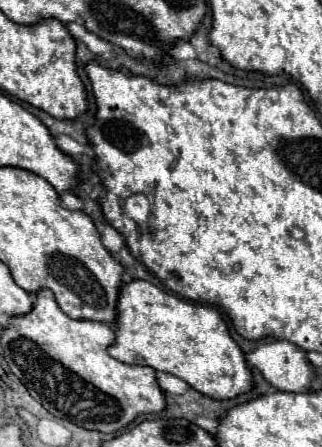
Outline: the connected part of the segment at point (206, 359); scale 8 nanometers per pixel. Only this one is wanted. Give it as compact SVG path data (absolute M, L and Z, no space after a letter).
M131 280L123 284L119 290L117 318L113 330L115 330L115 342L107 348L107 354L125 364L141 364L161 372L175 374L181 380L185 380L189 386L199 390L201 394L207 394L217 400L235 398L241 392L251 390L253 386L253 378L251 378L251 370L247 368L245 354L229 336L227 324L223 322L219 310L215 310L213 306L181 300L173 294L167 294L165 290L157 288L147 280Z

